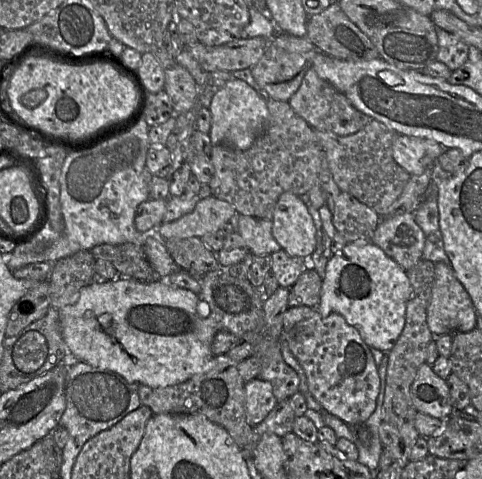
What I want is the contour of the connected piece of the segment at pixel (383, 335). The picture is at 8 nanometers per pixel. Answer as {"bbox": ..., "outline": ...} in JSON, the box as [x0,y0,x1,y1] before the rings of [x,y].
{"bbox":[317,242,412,352],"outline":[[[349,242],[328,261],[325,276],[322,278],[321,298],[317,312],[322,317],[332,313],[342,315],[346,322],[360,333],[370,347],[389,352],[399,339],[406,320],[407,303],[412,294],[412,286],[404,270],[377,245],[371,242]]]}

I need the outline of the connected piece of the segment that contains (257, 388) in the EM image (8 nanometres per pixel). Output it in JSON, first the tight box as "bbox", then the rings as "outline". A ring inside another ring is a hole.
{"bbox":[244,377,278,427],"outline":[[[258,377],[246,382],[244,388],[247,422],[254,427],[265,419],[278,401],[271,383]]]}

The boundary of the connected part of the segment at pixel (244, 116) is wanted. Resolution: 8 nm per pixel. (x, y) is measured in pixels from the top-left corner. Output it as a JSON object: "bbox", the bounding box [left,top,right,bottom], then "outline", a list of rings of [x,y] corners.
{"bbox":[208,78,269,151],"outline":[[[237,78],[229,79],[214,93],[209,111],[212,120],[208,135],[212,146],[224,145],[242,151],[248,150],[256,138],[264,132],[269,119],[266,99],[246,82]]]}

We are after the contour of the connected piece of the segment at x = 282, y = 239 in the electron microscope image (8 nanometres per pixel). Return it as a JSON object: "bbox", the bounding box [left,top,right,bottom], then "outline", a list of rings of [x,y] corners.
{"bbox":[272,192,316,256],"outline":[[[291,192],[282,193],[272,216],[272,234],[291,256],[311,256],[316,249],[316,227],[307,206]]]}

